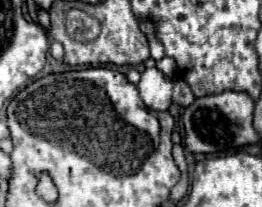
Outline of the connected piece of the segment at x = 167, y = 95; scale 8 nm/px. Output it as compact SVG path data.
M156 67L146 69L138 83L144 105L152 111L166 111L172 103L172 79L168 79Z

